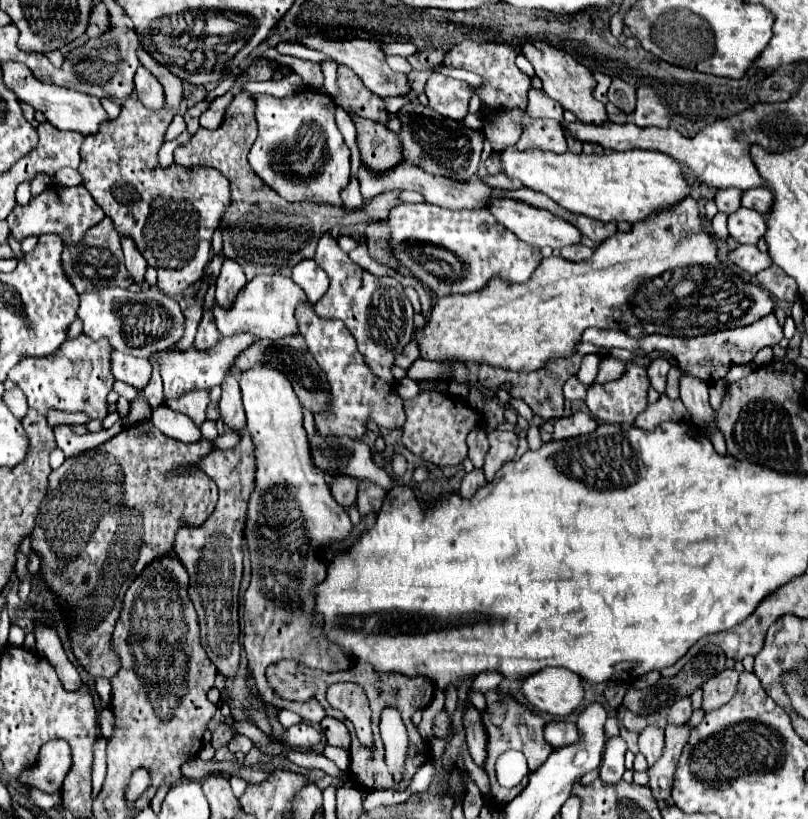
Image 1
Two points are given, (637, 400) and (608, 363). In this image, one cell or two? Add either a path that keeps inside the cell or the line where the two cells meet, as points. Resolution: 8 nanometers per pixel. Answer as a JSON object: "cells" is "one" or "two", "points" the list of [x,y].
{"cells":"two","points":[[595,384],[603,385],[607,382],[618,380],[624,374],[624,371],[626,371],[627,369],[626,363]]}

